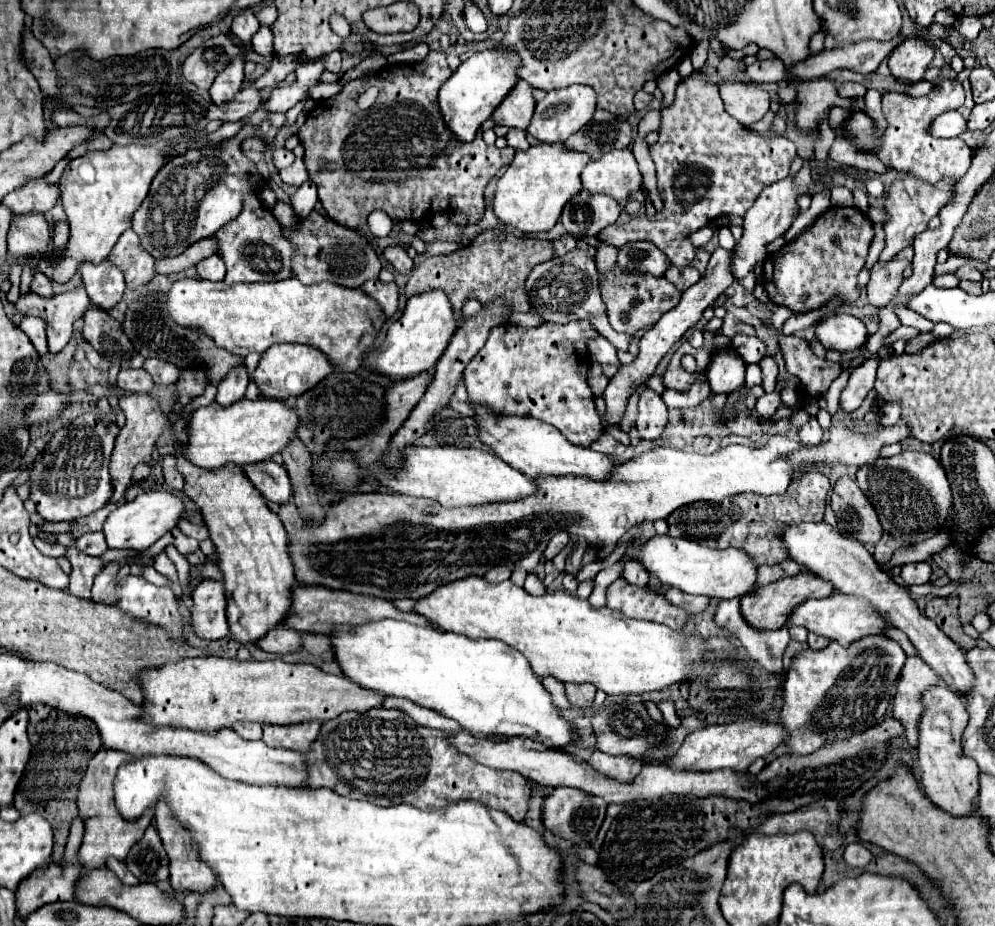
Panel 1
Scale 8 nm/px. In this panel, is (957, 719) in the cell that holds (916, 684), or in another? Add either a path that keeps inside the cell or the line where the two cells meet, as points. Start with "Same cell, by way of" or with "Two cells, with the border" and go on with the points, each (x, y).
Two cells, with the border (921, 716), (924, 710), (922, 695), (930, 687), (944, 685)

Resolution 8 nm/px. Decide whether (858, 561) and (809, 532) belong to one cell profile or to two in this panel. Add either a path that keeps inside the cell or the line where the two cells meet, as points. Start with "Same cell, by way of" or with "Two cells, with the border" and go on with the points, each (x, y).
Same cell, by way of (831, 555)

